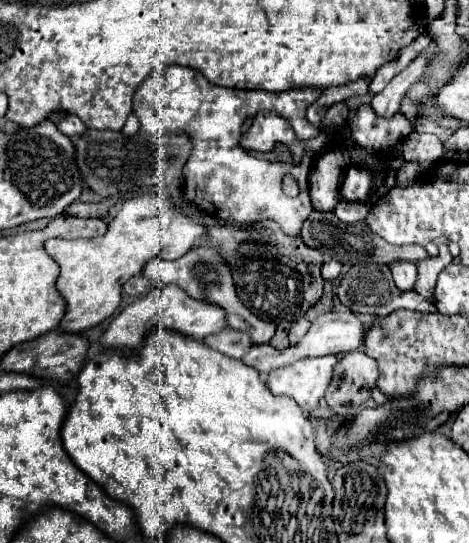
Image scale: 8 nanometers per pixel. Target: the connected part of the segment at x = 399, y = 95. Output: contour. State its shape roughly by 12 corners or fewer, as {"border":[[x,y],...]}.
{"border":[[432,43],[416,61],[372,97],[370,107],[388,119],[398,113],[410,85],[422,77]]}

